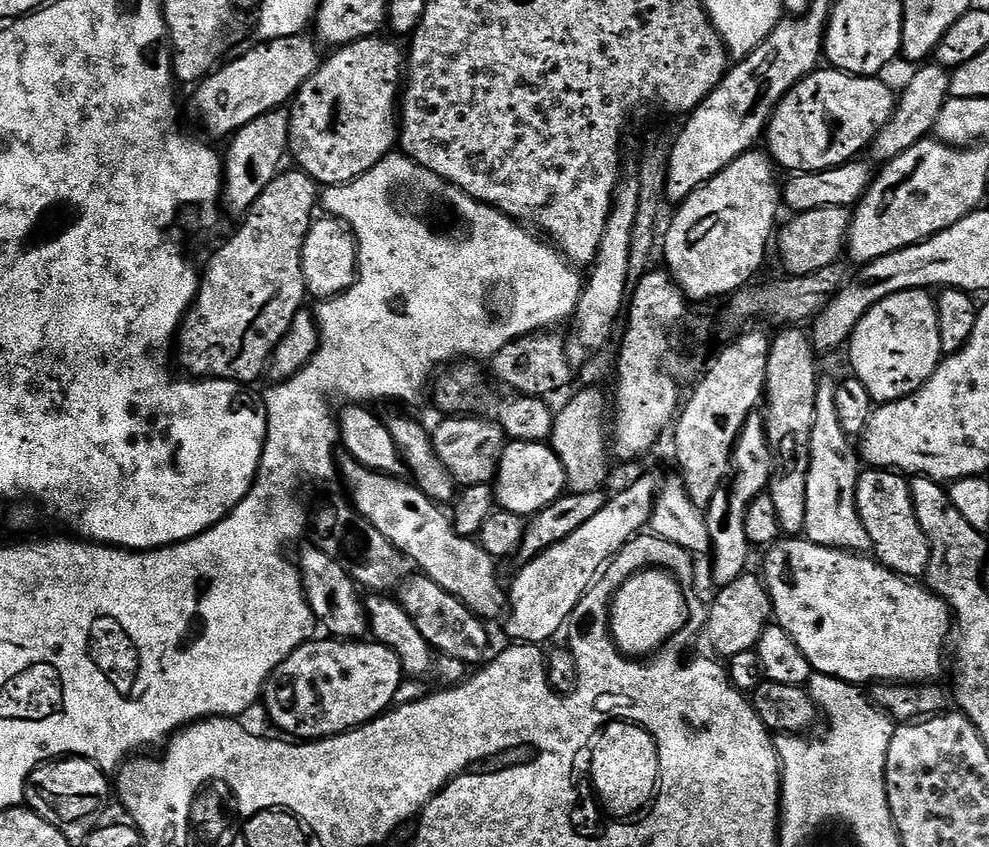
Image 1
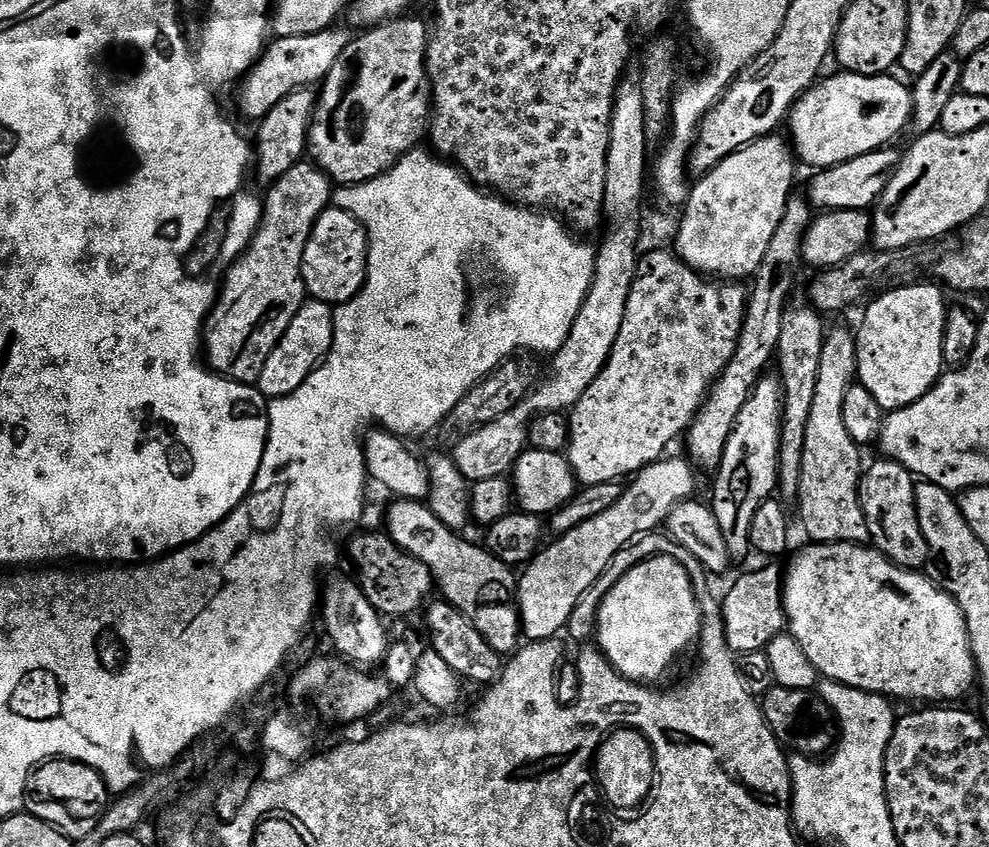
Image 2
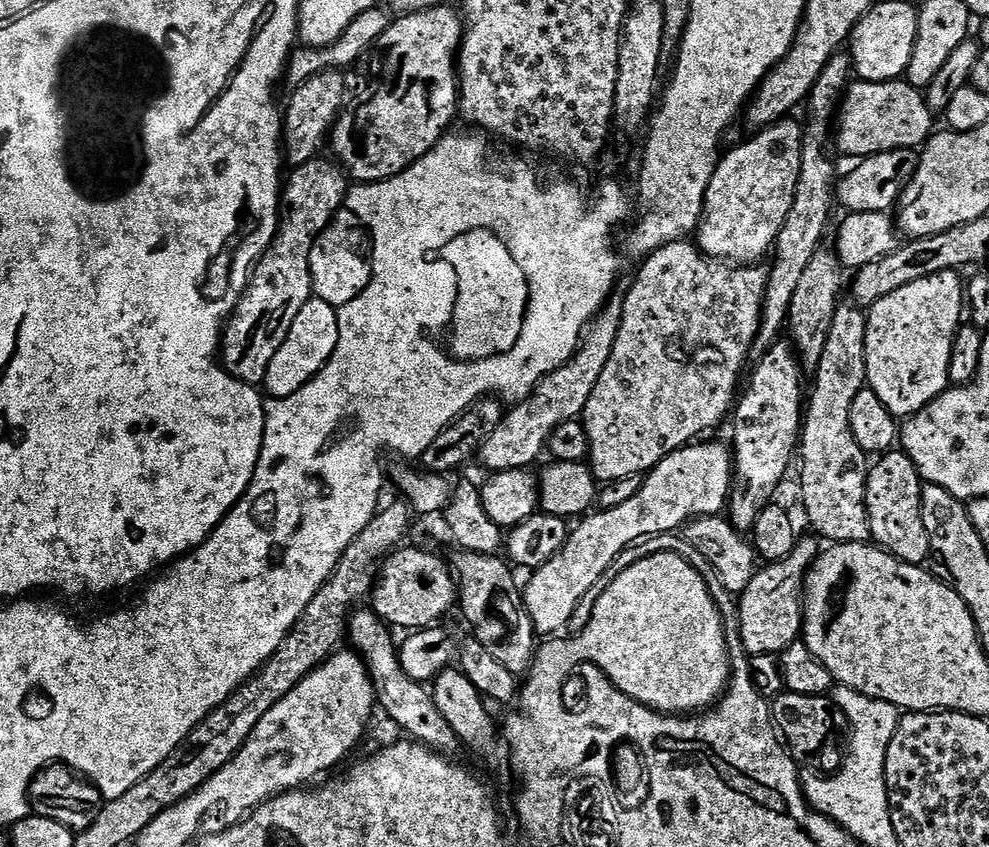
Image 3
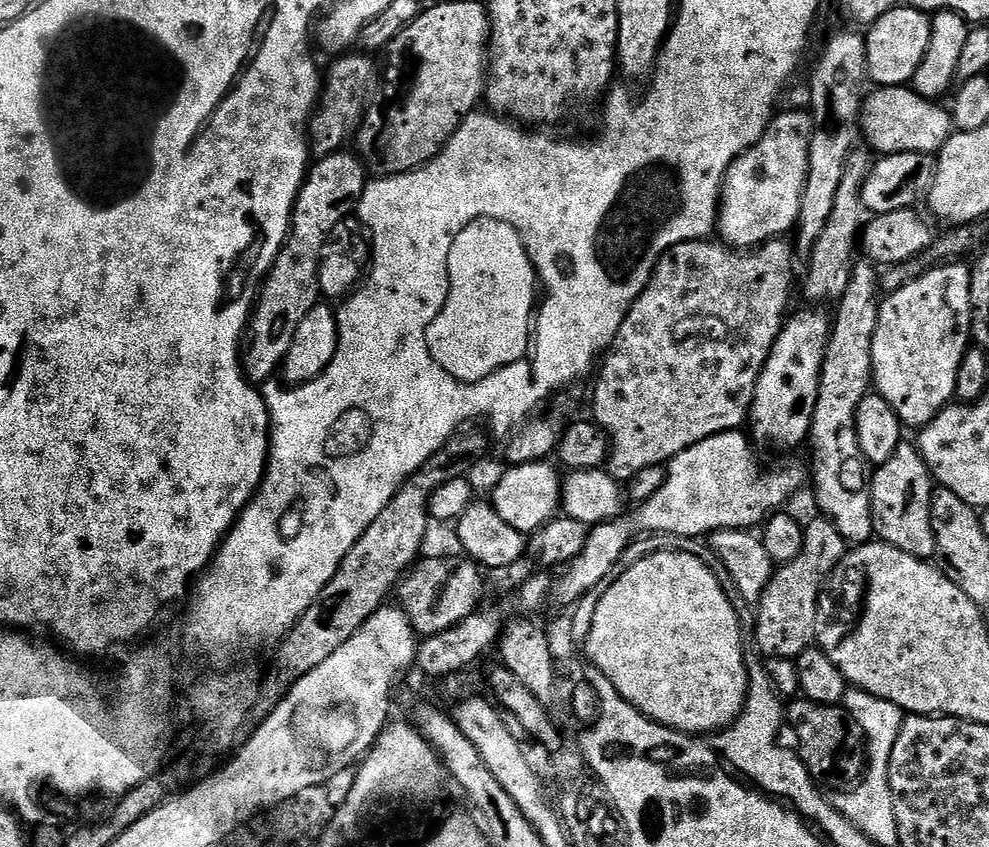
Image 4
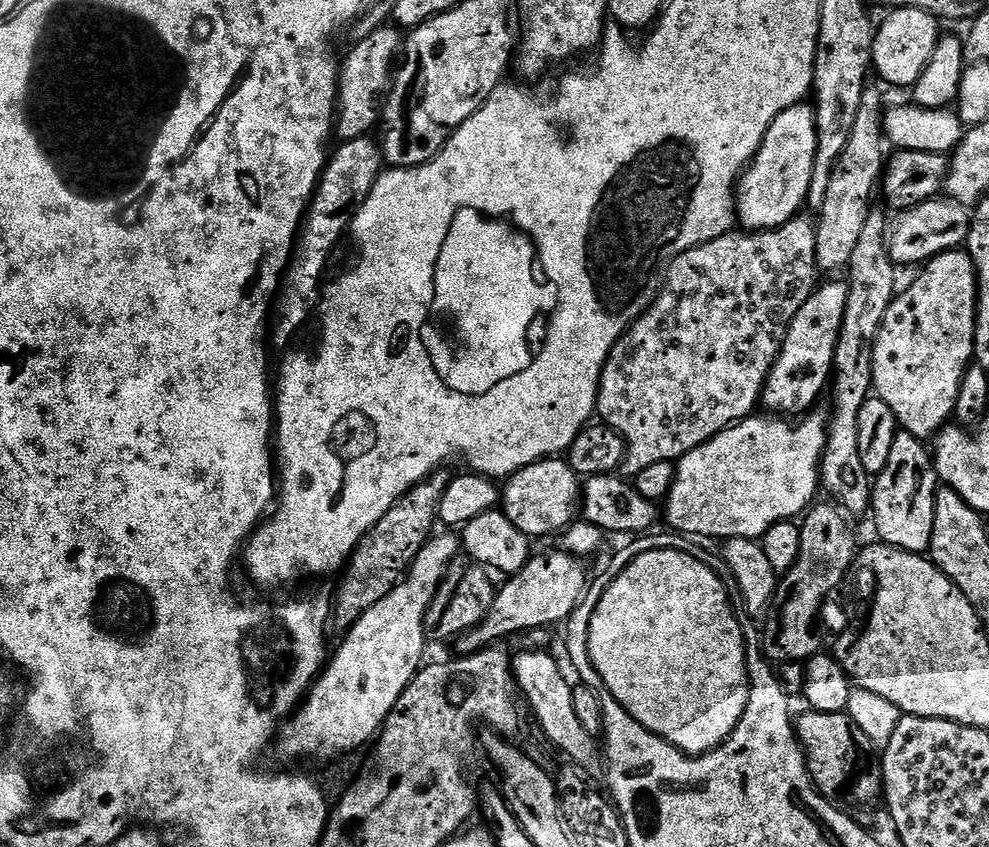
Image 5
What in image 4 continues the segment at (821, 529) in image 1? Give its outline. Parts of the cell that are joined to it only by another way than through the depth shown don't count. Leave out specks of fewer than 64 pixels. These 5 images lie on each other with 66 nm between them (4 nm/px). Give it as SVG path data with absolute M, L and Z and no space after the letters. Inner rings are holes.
M860 258L853 263L852 277L846 286L846 290L840 295L838 303L835 305L836 316L831 317L832 334L828 337L828 345L826 346L826 354L822 362L822 378L818 386L818 406L814 406L814 418L812 419L812 431L810 433L810 445L812 444L812 484L816 487L816 504L820 507L819 515L829 520L838 530L838 534L842 534L842 538L852 546L867 544L873 539L874 529L872 527L872 498L870 495L870 468L866 463L862 450L858 446L858 434L856 433L856 411L858 410L858 402L862 402L862 398L869 395L870 389L873 387L872 379L872 339L874 338L874 330L878 324L878 314L880 313L880 304L882 293L878 283L878 268L871 260Z

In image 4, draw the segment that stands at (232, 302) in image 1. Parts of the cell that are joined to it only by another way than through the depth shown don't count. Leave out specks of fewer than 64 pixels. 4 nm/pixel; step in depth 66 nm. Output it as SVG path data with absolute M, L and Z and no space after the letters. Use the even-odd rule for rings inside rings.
M352 150L319 157L309 167L292 208L292 226L288 229L288 236L280 247L274 266L262 281L262 291L252 309L252 318L242 341L242 367L253 384L263 385L263 380L277 375L294 341L295 331L321 299L318 270L322 250L334 226L353 215L354 202L359 201L369 179L364 161Z

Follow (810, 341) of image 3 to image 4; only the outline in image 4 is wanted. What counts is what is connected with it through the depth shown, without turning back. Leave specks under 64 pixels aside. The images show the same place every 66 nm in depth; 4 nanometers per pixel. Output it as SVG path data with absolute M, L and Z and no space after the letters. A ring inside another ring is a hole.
M860 150L853 151L848 158L848 164L844 167L844 177L838 186L838 194L834 197L834 206L830 210L830 218L822 229L822 235L818 242L814 242L808 260L808 273L804 276L804 296L813 305L823 305L823 300L839 301L840 295L846 290L846 286L852 277L852 243L857 243L858 233L866 222L866 209L862 202L862 186L868 176L870 167L869 153Z

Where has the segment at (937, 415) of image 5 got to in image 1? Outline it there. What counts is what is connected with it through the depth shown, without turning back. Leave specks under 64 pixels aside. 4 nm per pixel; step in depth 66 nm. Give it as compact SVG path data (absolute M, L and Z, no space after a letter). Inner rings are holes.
M906 290L890 298L882 298L882 302L875 304L852 331L852 339L846 345L847 352L848 360L852 363L851 375L866 386L877 405L914 394L932 377L942 359L935 299L924 290Z

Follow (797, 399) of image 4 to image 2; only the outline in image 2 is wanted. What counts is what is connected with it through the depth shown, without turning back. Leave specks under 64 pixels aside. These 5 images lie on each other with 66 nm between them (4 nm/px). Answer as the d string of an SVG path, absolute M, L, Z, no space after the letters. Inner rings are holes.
M765 374L756 383L746 406L742 406L742 414L738 414L738 422L726 442L726 450L720 459L720 467L715 469L716 489L712 492L710 507L714 518L718 518L718 528L726 538L728 553L733 558L740 558L752 548L750 530L760 507L773 499L780 482L780 439L784 429L784 386L779 375Z

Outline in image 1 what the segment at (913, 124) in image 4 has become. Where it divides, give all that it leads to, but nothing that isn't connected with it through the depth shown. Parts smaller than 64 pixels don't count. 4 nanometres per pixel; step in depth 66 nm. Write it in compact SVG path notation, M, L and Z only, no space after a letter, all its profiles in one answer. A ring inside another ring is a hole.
M831 66L811 72L805 80L799 80L785 94L782 102L774 110L766 129L767 155L781 169L789 168L787 171L792 174L821 172L855 161L859 157L856 155L871 145L896 113L897 93L892 93L882 81L883 79L871 76L852 76L848 72L838 72Z

